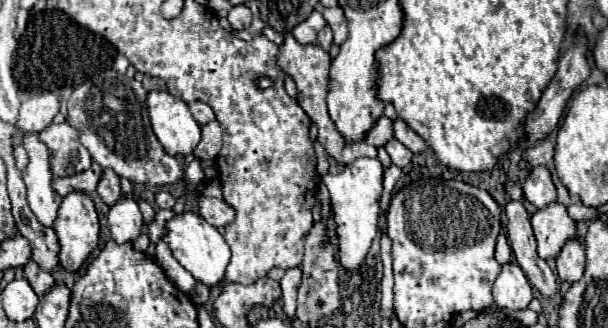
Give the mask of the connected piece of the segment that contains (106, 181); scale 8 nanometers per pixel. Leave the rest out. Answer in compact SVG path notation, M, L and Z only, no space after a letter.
M103 169L103 175L101 175L99 185L97 185L97 193L107 205L113 205L121 197L119 175L113 173L113 169Z

